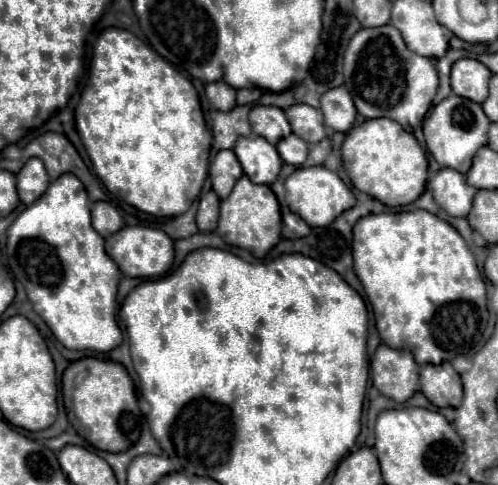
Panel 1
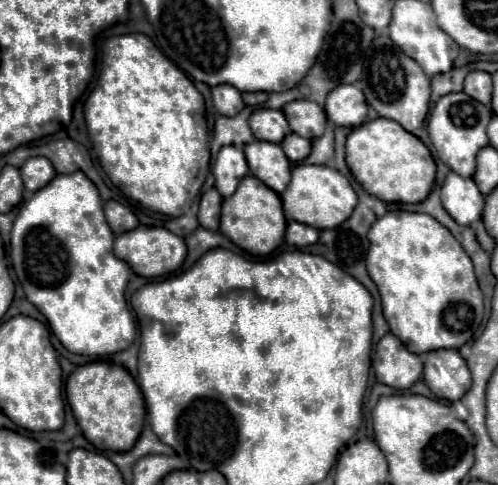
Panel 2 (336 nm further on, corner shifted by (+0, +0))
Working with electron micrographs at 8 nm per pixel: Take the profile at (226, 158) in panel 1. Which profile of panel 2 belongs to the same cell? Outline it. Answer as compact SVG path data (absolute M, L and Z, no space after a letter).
M229 145L223 147L217 155L217 161L213 165L213 175L215 175L215 189L223 195L229 197L237 189L239 181L247 173L247 161L241 149Z

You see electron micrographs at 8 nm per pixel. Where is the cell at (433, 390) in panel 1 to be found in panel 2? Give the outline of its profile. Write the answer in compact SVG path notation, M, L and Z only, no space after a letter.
M439 349L433 353L425 353L423 361L423 381L435 397L459 401L471 389L471 373L459 351Z

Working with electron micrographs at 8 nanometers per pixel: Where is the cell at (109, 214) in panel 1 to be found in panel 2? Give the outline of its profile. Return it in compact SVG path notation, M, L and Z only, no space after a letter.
M107 201L103 209L105 209L105 219L115 235L121 235L139 225L135 213L131 209L127 209L125 205L121 205L119 201Z

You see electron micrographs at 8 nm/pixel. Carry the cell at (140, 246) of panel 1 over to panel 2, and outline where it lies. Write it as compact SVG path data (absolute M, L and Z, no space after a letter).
M139 225L139 227L115 237L113 253L115 253L115 257L129 263L131 269L137 275L141 275L141 277L161 277L161 275L169 275L169 273L173 273L181 267L181 263L187 255L187 247L185 247L185 241L181 237L173 235L171 231L167 231L163 227Z

